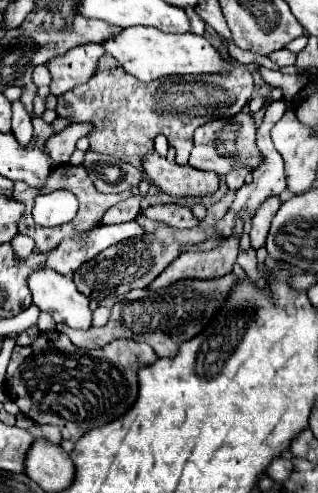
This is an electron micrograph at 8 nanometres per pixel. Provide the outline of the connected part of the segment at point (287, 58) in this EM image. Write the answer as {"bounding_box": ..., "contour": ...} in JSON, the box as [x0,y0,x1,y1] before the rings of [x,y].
{"bounding_box":[268,49,296,67],"contour":[[[280,49],[280,51],[276,51],[276,53],[270,53],[270,55],[268,55],[268,59],[270,59],[270,61],[274,61],[278,67],[284,67],[284,65],[294,65],[296,55],[294,55],[294,53],[290,53],[288,49]]]}

